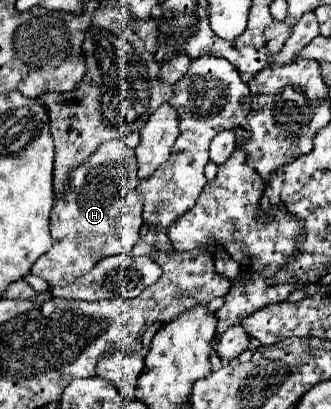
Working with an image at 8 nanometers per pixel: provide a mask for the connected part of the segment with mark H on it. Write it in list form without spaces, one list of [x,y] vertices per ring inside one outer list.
[[[122,140],[104,142],[82,164],[70,172],[70,186],[66,196],[58,200],[50,214],[52,248],[40,256],[32,274],[40,276],[54,286],[68,286],[82,274],[90,272],[96,262],[112,254],[126,254],[138,242],[138,230],[142,226],[142,198],[136,192],[136,154]]]

